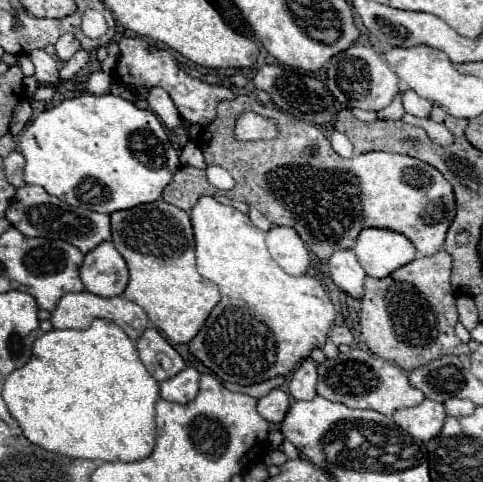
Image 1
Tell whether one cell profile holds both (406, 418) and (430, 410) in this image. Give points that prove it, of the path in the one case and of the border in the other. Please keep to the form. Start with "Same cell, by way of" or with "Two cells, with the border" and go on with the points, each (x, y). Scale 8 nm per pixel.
Same cell, by way of (418, 411)

